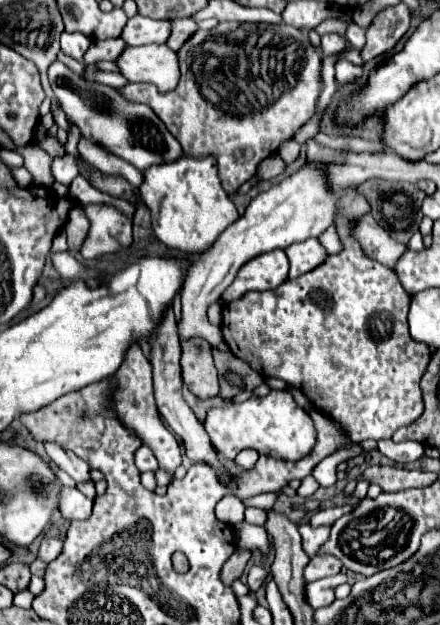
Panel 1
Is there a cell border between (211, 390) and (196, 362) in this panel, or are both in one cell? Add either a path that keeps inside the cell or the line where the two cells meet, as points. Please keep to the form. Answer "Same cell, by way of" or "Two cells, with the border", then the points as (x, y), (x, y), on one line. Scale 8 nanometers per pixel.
Same cell, by way of (197, 379)

